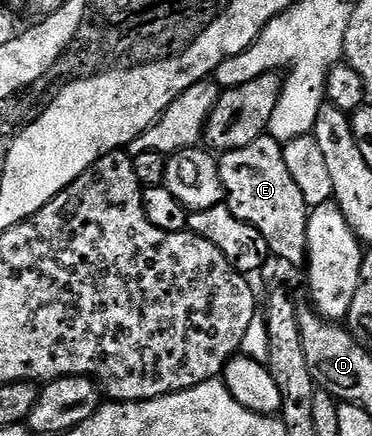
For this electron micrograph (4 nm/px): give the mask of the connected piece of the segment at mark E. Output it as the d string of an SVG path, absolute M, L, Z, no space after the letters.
M265 134L245 145L245 149L222 152L218 160L225 202L233 217L256 227L261 237L265 237L276 260L284 259L302 268L307 261L309 208L305 197L301 197L301 189L293 182L293 176L285 166L283 144Z

